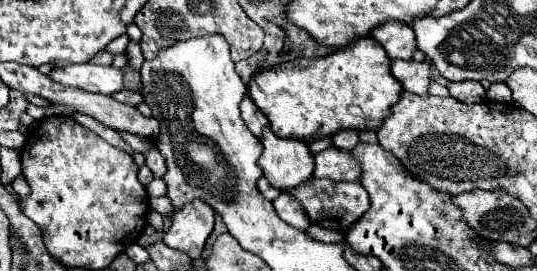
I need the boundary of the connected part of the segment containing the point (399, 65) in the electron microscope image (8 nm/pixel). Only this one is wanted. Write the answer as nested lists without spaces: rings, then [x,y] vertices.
[[[393,60],[391,66],[393,76],[403,84],[405,90],[415,92],[419,96],[429,94],[431,84],[431,66],[427,62],[415,62],[415,60]]]

